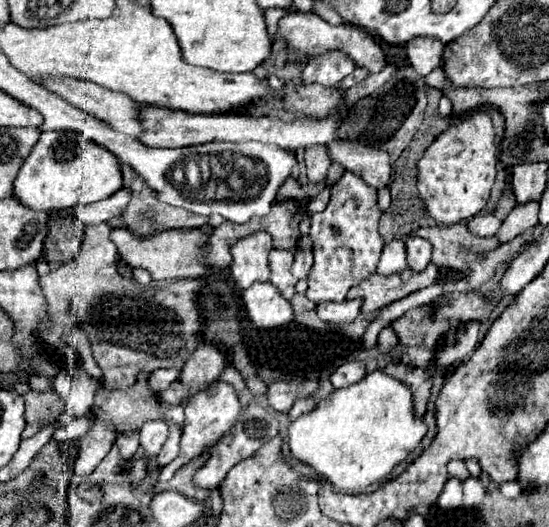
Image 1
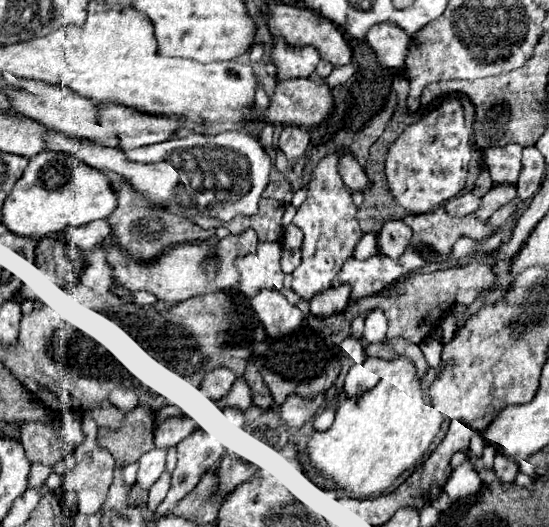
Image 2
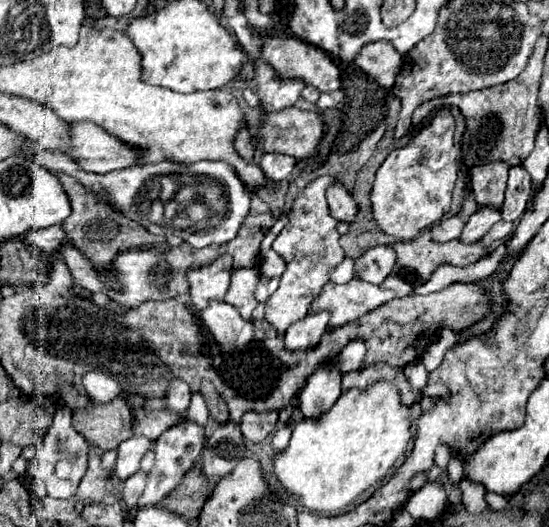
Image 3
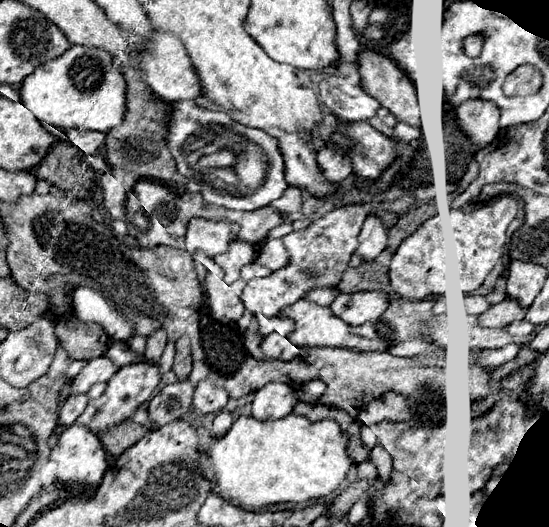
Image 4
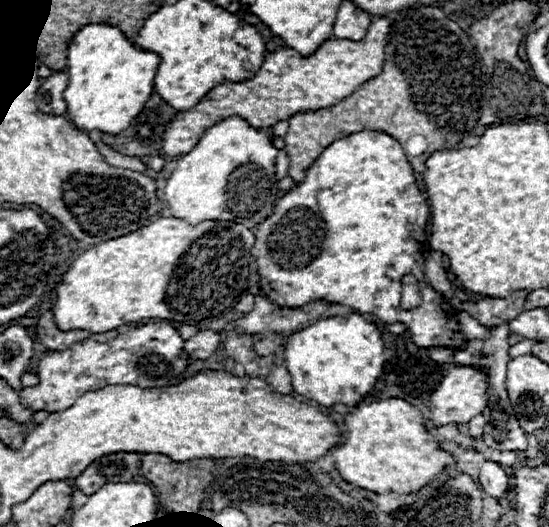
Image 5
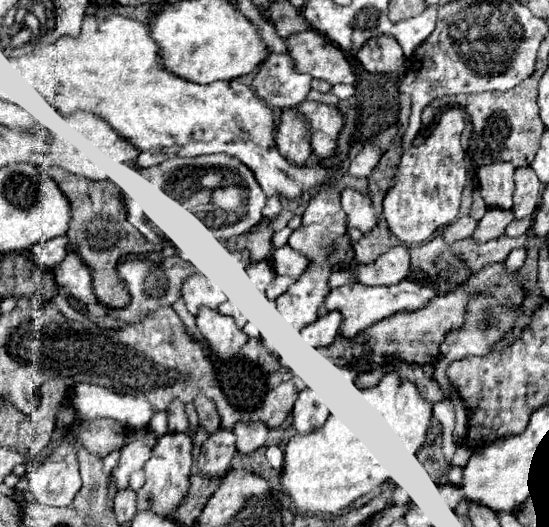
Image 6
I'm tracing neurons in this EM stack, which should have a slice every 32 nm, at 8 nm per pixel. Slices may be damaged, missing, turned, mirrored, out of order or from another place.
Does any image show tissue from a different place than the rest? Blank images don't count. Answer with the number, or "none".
5

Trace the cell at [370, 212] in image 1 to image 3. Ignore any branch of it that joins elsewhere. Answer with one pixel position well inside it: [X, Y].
[310, 242]

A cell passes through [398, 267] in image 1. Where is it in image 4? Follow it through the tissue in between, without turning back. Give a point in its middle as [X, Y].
[324, 298]

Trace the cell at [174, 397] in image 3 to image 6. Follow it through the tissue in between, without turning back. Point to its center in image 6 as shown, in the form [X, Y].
[177, 416]

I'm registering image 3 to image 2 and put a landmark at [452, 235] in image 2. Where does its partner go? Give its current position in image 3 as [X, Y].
[435, 261]

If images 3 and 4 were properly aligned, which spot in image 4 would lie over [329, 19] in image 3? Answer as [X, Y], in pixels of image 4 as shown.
[458, 59]

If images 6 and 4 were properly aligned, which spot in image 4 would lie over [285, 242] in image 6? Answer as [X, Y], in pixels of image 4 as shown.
[281, 238]

